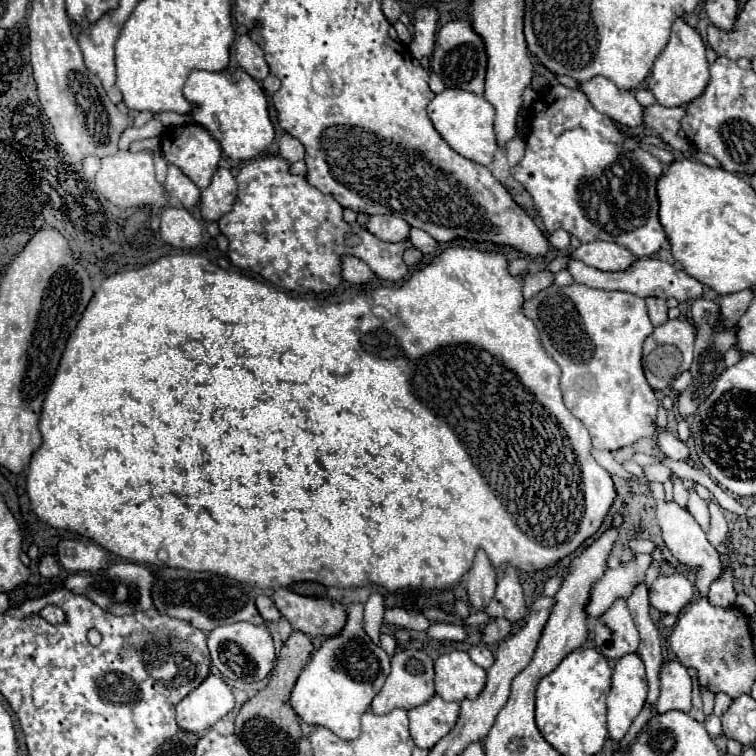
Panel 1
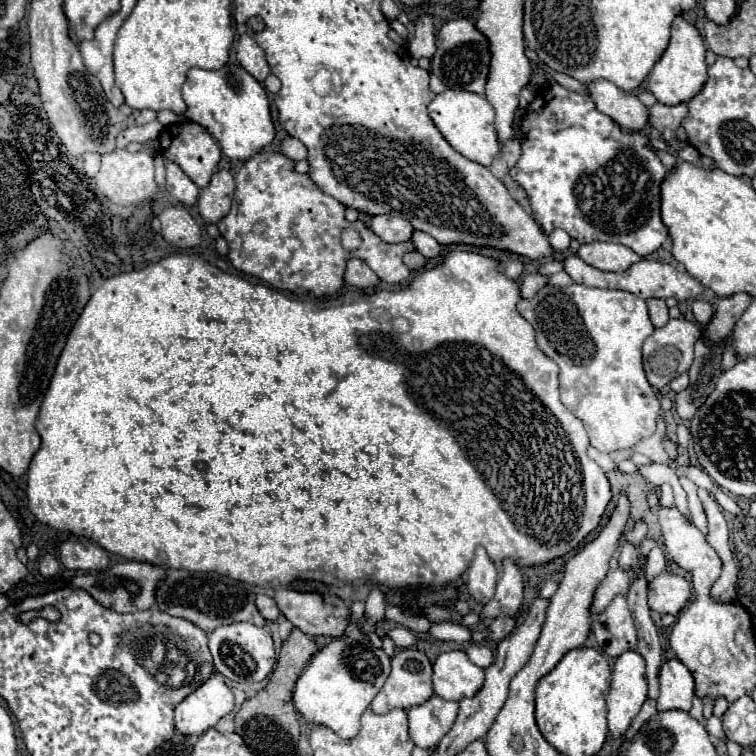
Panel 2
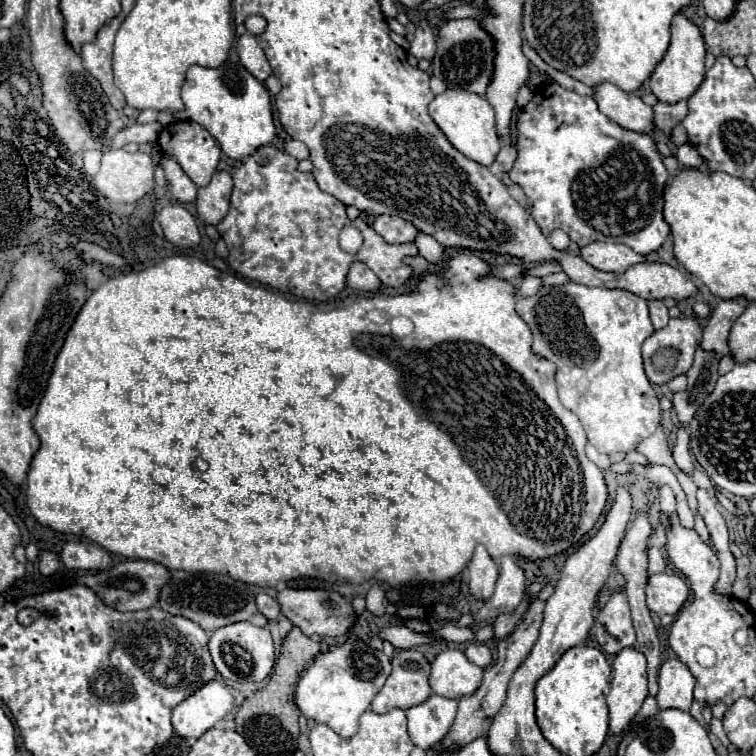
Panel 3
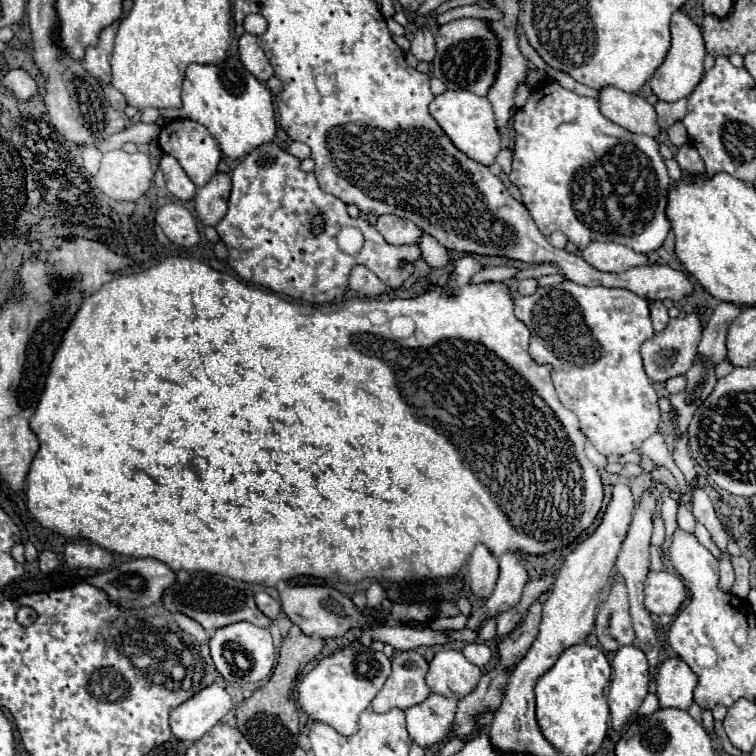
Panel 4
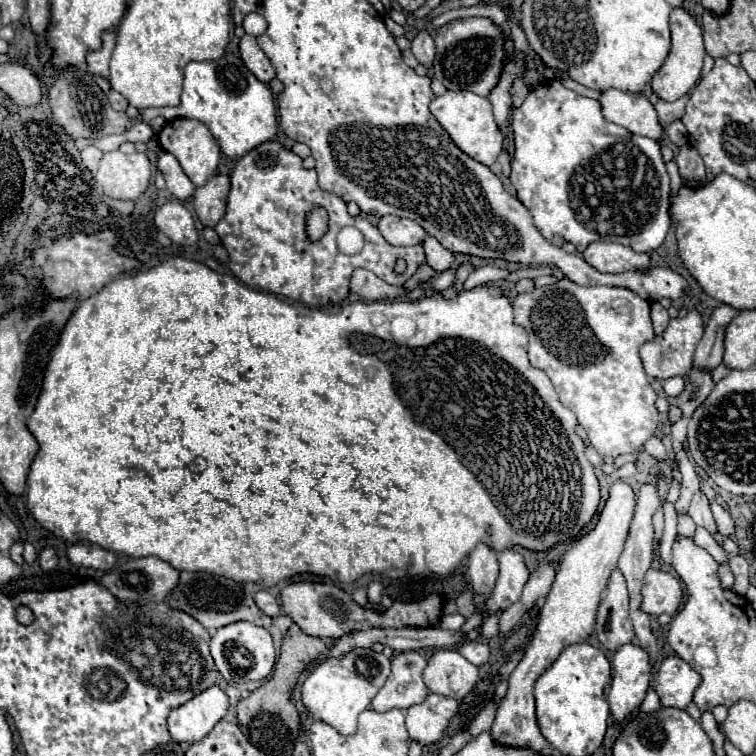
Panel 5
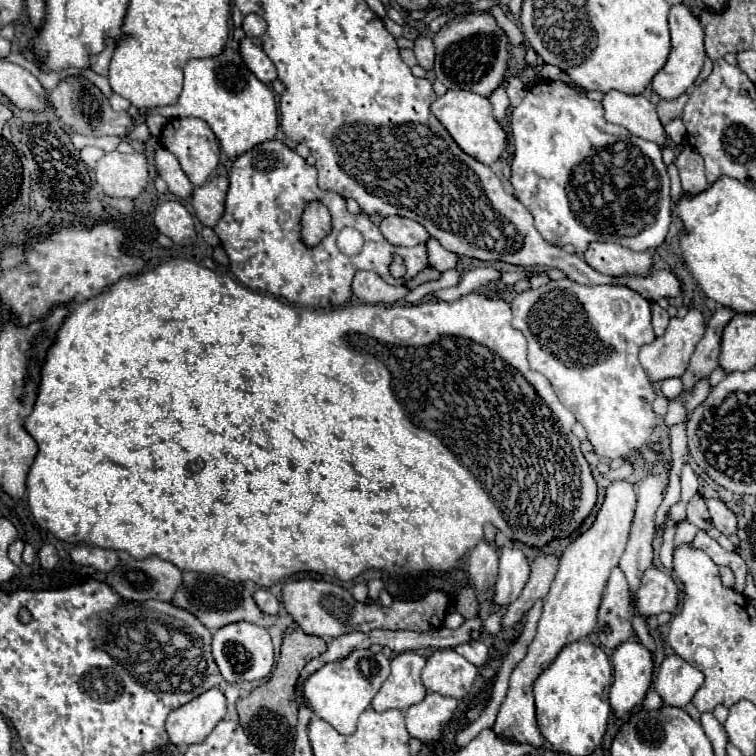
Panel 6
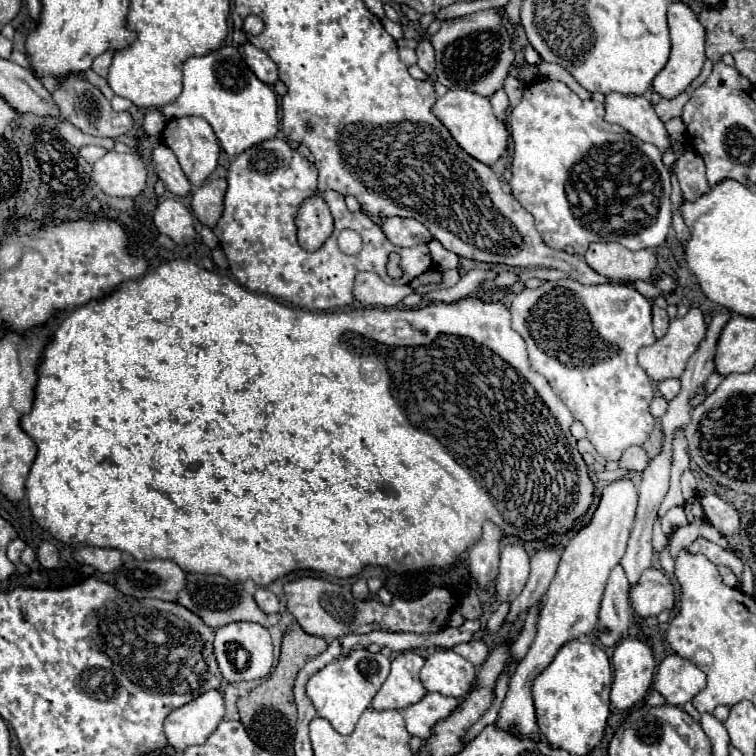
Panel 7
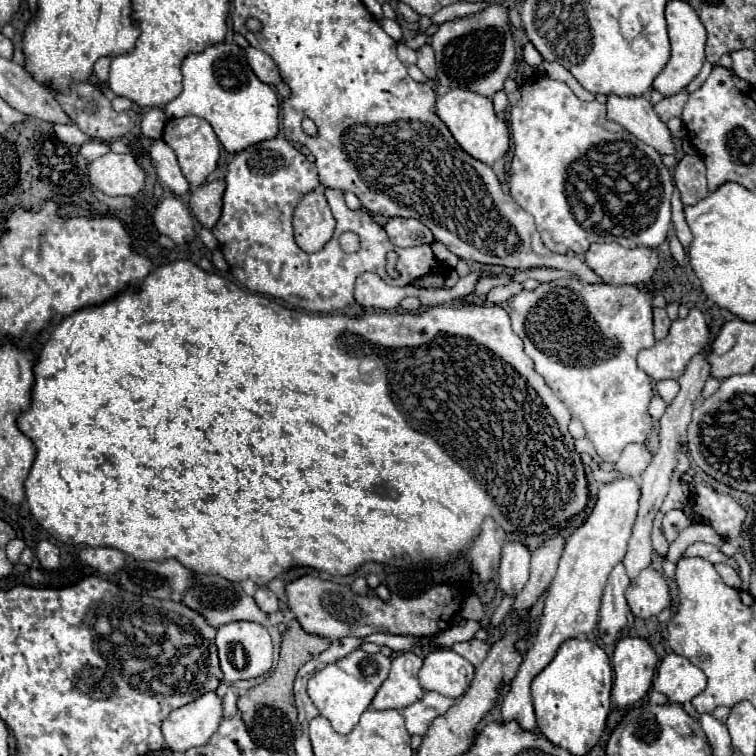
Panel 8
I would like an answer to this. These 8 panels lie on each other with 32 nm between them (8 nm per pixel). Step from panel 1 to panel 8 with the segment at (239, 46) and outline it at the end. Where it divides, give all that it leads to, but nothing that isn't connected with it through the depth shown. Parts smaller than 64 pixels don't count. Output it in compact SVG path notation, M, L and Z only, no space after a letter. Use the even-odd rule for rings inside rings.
M248 46L248 48L246 48L246 60L248 60L250 68L254 70L254 74L256 74L262 82L266 82L266 84L270 84L270 86L276 86L276 84L280 82L280 72L278 72L274 60L272 60L266 52Z

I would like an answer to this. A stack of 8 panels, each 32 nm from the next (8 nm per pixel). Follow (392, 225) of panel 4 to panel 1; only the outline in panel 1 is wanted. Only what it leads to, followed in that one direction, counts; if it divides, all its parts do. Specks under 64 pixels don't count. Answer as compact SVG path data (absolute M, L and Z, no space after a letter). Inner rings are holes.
M392 214L370 216L366 228L370 234L374 234L384 242L404 242L410 236L410 224Z

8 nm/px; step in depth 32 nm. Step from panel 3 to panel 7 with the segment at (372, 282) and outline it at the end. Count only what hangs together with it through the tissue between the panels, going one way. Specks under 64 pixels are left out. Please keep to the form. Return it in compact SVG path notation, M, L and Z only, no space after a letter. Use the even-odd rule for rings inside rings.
M358 272L354 280L354 298L362 306L382 306L392 308L402 302L404 296L412 294L410 286L392 286L386 284L376 272Z

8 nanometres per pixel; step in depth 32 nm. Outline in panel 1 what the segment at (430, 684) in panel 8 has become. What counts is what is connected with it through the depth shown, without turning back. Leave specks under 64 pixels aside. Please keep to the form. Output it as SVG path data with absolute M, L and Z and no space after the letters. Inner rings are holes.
M454 650L444 654L434 664L436 694L448 702L476 700L486 684L486 670L472 662L468 652Z

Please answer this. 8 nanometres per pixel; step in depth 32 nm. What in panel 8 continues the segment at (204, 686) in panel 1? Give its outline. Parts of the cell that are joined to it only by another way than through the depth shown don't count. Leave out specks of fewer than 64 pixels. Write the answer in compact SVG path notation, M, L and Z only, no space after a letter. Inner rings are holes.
M206 692L194 702L176 708L162 722L168 748L182 754L188 748L204 746L222 720L222 700L216 692Z

